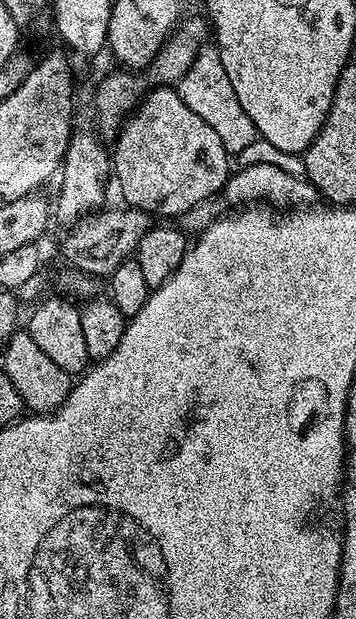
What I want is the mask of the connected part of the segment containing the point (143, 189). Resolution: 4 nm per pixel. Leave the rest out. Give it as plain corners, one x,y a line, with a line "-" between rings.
172,87
149,88
140,104
123,122
114,144
114,181
120,184
120,193
124,196
123,204
160,219
183,218
184,213
193,209
195,205
201,205
203,201
212,201
215,193
217,196
223,190
230,176
230,154
217,132
201,116
190,111
177,90

